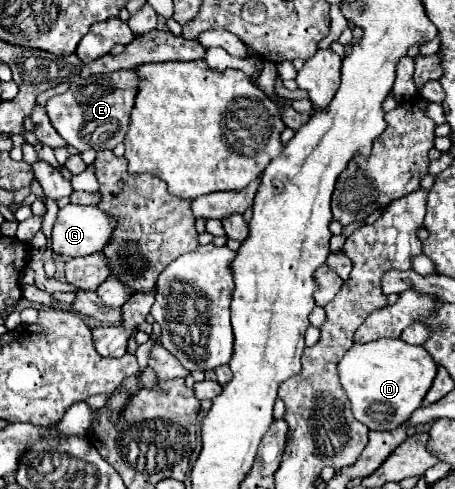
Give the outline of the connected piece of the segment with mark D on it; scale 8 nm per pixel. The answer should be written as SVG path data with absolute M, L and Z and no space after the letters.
M382 338L368 344L354 344L344 358L338 362L338 378L342 384L342 390L346 392L352 414L356 420L360 420L368 430L394 430L406 424L416 408L420 408L426 392L432 386L432 380L436 376L436 364L434 360L424 352L422 346L412 346L402 340L394 338Z

